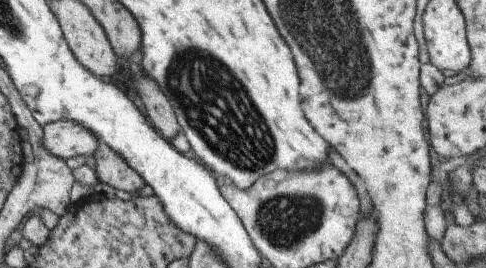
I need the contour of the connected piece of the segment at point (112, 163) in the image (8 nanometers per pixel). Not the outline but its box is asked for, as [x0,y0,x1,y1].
[93,143,145,195]

